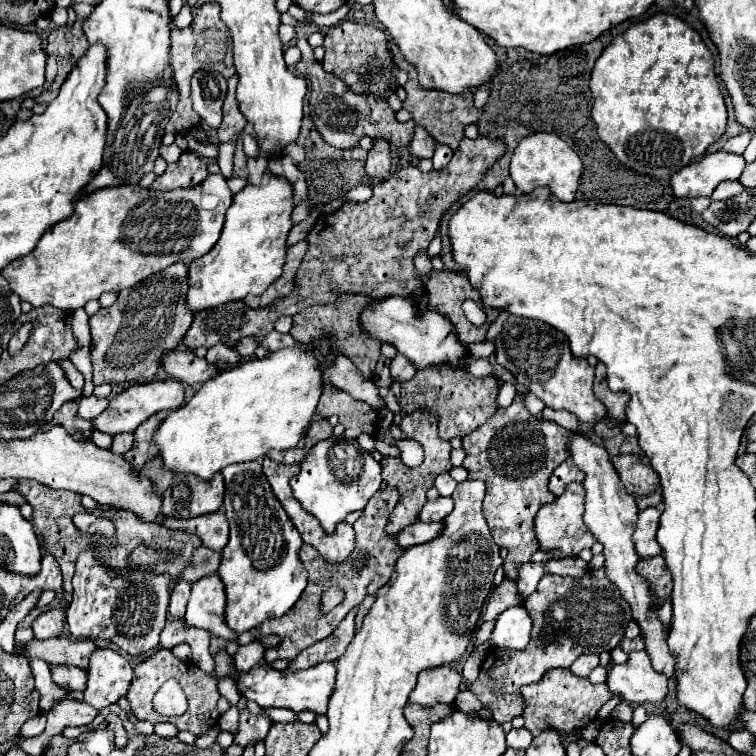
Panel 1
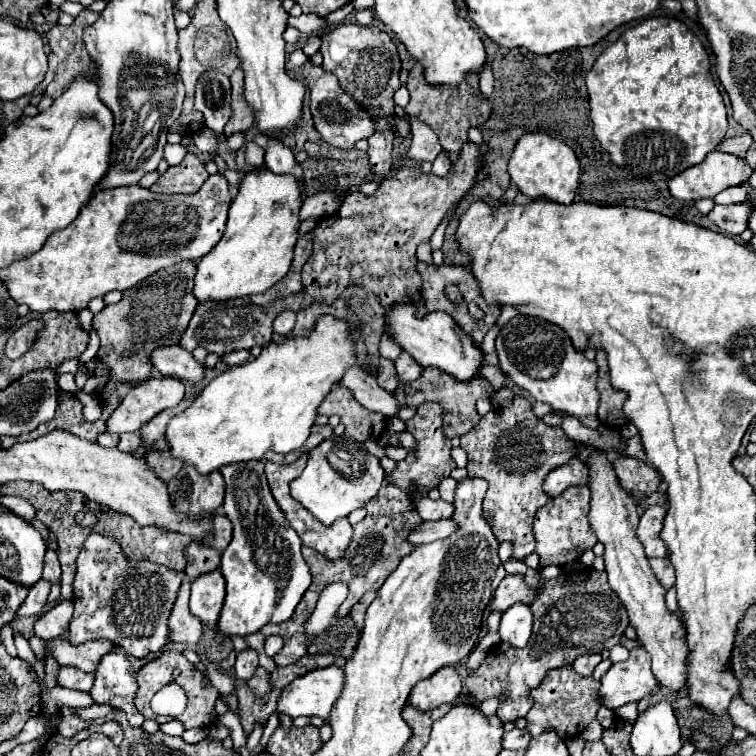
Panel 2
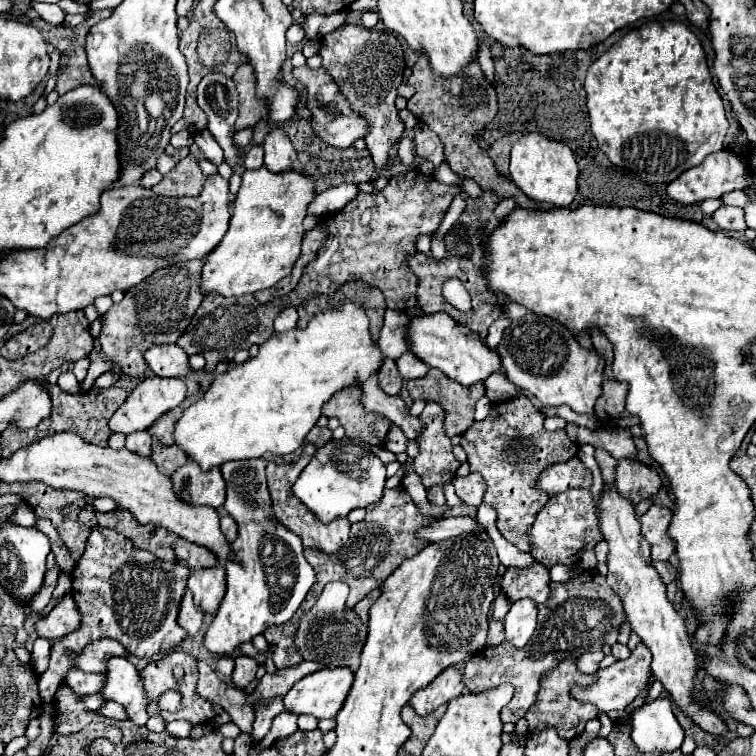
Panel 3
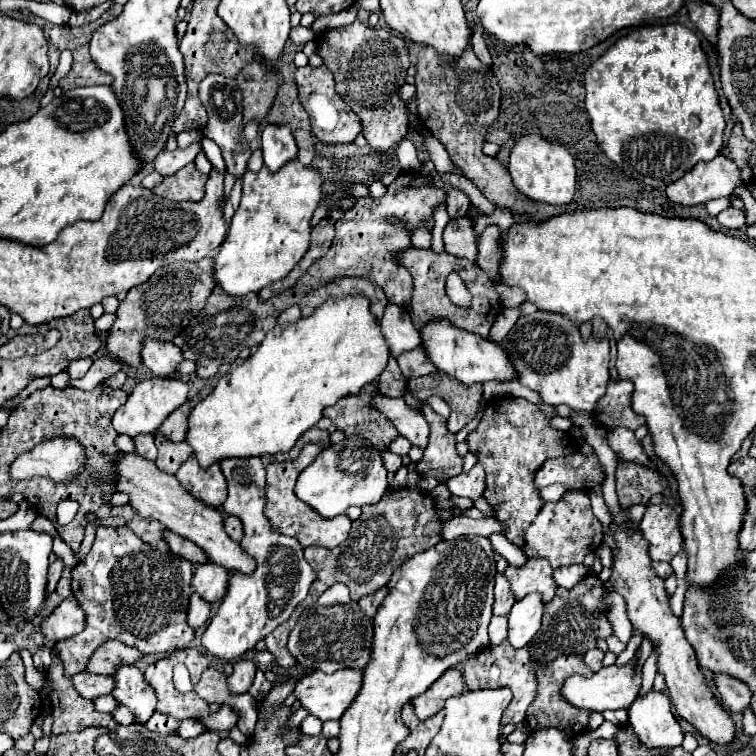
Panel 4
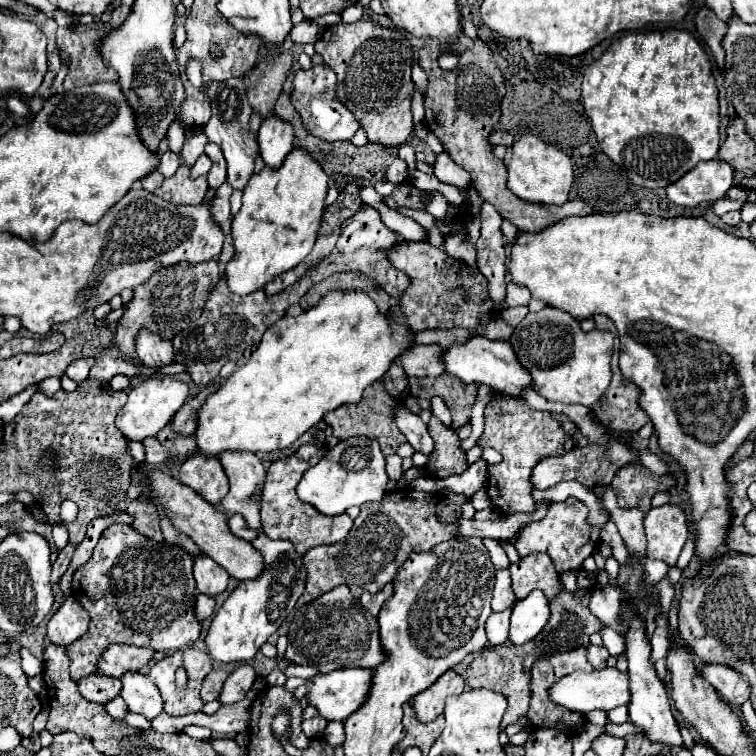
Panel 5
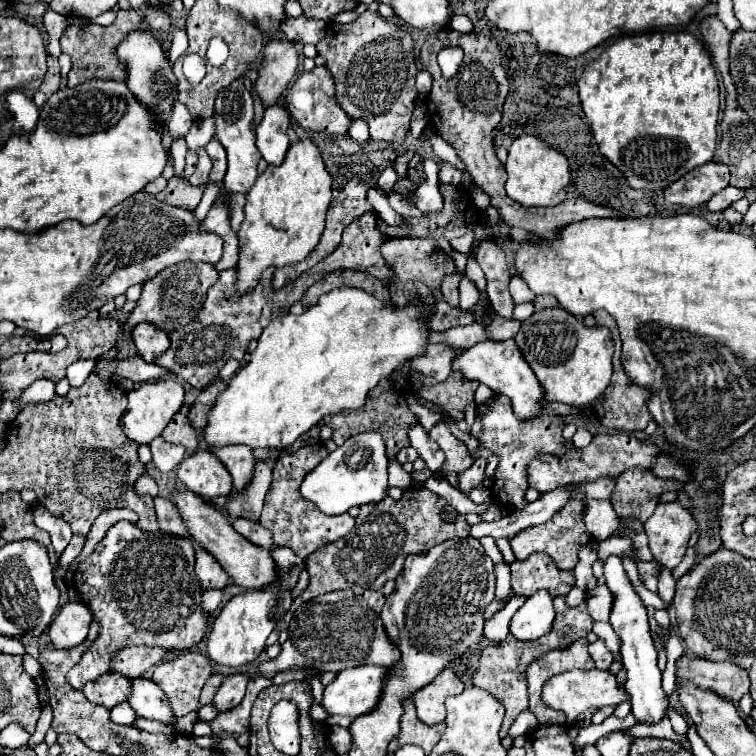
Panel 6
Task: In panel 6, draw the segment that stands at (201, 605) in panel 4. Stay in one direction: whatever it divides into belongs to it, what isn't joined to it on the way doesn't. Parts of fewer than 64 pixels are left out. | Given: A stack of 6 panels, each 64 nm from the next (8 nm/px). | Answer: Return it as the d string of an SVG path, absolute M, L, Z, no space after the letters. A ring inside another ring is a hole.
M208 590L208 592L202 592L202 608L204 612L212 614L222 602L222 592L220 590Z

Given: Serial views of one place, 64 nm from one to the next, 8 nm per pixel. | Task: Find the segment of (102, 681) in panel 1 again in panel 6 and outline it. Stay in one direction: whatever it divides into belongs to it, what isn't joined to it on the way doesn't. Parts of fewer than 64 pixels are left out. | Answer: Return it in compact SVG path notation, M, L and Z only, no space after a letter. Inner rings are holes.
M134 678L130 680L130 694L128 694L128 704L138 716L144 716L148 720L158 720L158 722L172 722L172 712L168 708L168 698L164 696L162 688L156 686L156 682L148 678Z

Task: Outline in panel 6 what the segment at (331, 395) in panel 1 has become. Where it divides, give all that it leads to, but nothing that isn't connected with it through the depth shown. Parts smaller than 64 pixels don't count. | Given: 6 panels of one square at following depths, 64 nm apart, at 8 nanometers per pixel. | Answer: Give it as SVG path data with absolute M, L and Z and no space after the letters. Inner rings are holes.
M384 378L374 390L370 390L370 394L366 398L366 404L362 408L358 408L358 410L344 410L344 412L326 416L324 424L334 430L332 440L338 446L344 444L348 438L360 434L360 432L378 432L378 434L382 434L382 438L386 442L386 456L392 460L392 458L396 458L396 454L398 454L400 448L410 446L406 430L408 430L408 424L412 424L412 420L416 420L416 416L408 410L406 398L392 388L390 380Z

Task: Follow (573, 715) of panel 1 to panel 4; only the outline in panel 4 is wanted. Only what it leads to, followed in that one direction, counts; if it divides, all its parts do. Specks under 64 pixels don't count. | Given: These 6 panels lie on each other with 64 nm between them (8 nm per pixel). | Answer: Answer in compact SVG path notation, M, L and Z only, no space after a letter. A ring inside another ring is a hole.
M558 656L558 660L554 660L552 664L546 664L544 668L538 668L536 670L536 680L538 680L538 696L536 700L530 704L528 712L526 712L526 722L528 726L536 732L540 728L558 728L562 730L568 738L574 738L578 734L582 734L588 726L588 716L592 714L592 710L586 710L586 708L576 708L572 704L568 704L568 700L564 700L564 696L560 694L564 682L574 676L574 674L580 674L580 676L592 676L594 672L582 662L582 656Z

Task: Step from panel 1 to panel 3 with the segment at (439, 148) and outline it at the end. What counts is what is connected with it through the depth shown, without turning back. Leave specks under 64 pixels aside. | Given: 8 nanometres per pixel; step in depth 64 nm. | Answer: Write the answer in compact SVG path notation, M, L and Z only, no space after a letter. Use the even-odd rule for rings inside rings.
M442 162L436 170L434 170L434 178L440 180L440 182L446 182L446 184L456 184L458 182L458 174L454 174L448 166L448 162Z

